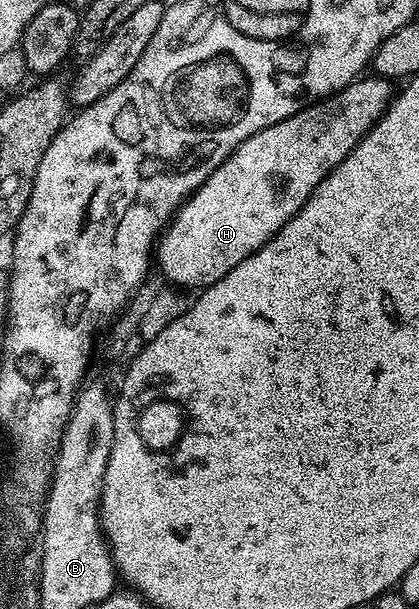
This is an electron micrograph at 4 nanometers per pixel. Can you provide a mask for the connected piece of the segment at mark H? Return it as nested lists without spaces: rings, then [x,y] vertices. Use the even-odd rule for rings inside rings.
[[[374,74],[355,80],[342,92],[302,108],[297,114],[245,138],[227,161],[204,184],[192,192],[179,211],[171,217],[157,241],[157,268],[172,285],[180,289],[202,290],[225,278],[233,266],[245,262],[265,242],[269,242],[305,206],[313,190],[347,155],[361,142],[361,138],[383,117],[383,112],[391,103],[393,88],[386,79]]]

